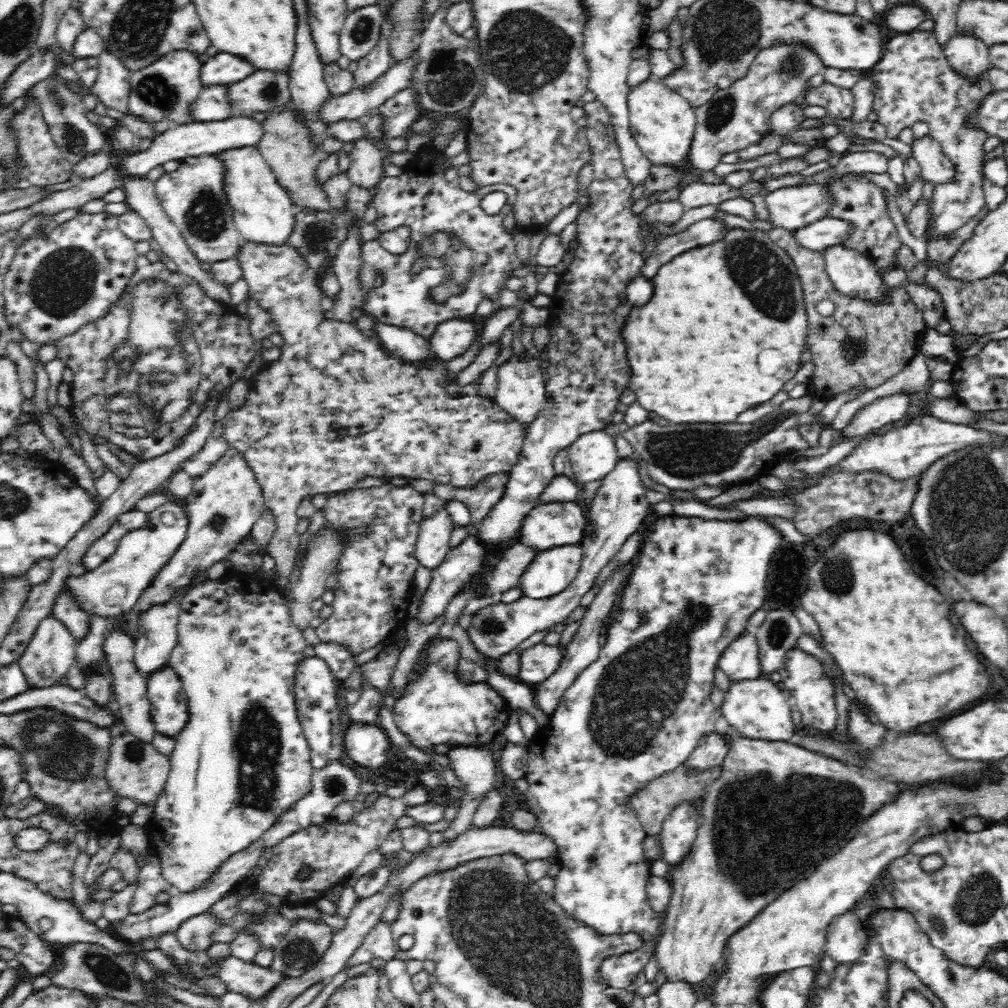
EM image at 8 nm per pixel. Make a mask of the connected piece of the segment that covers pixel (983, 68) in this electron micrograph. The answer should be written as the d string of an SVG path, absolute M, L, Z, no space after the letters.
M956 33L943 48L947 62L955 74L967 81L967 85L978 86L982 76L993 68L989 48L974 35Z

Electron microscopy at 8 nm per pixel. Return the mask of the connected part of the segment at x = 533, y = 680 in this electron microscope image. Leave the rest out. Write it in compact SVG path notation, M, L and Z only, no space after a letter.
M538 643L523 650L520 653L520 670L515 679L533 687L544 682L548 676L556 672L556 668L562 660L563 650L564 648L546 643Z

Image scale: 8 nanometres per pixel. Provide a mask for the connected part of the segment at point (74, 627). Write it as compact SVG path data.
M62 588L51 614L68 627L76 641L82 640L83 632L88 630L87 612L81 609L70 589Z

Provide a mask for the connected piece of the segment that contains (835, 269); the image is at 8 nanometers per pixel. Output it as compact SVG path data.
M840 244L827 248L822 253L825 258L825 267L828 276L838 292L848 297L876 303L876 305L884 301L889 301L891 287L884 282L881 275L882 272L874 266L874 263L870 259L858 253L857 250L847 249Z

